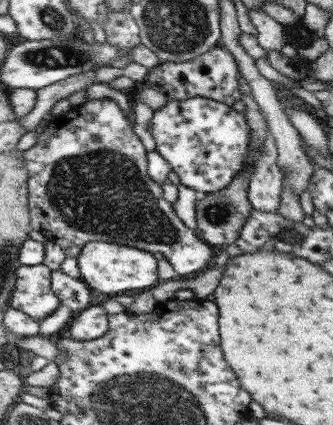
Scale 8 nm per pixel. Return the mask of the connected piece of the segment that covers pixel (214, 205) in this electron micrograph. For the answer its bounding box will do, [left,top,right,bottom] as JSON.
[197,173,254,249]

